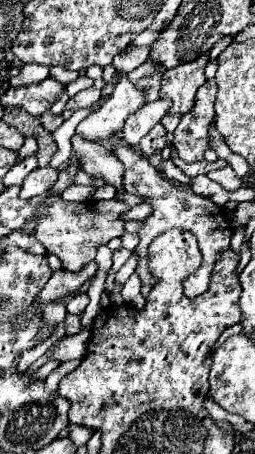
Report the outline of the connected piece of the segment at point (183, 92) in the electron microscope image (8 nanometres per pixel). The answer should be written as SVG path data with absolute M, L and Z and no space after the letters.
M210 51L202 53L194 61L178 65L178 67L166 71L166 75L162 75L162 95L160 97L172 99L170 113L184 115L186 111L190 111L190 107L194 107L196 91L206 81L204 67L208 63L208 57L210 57Z

